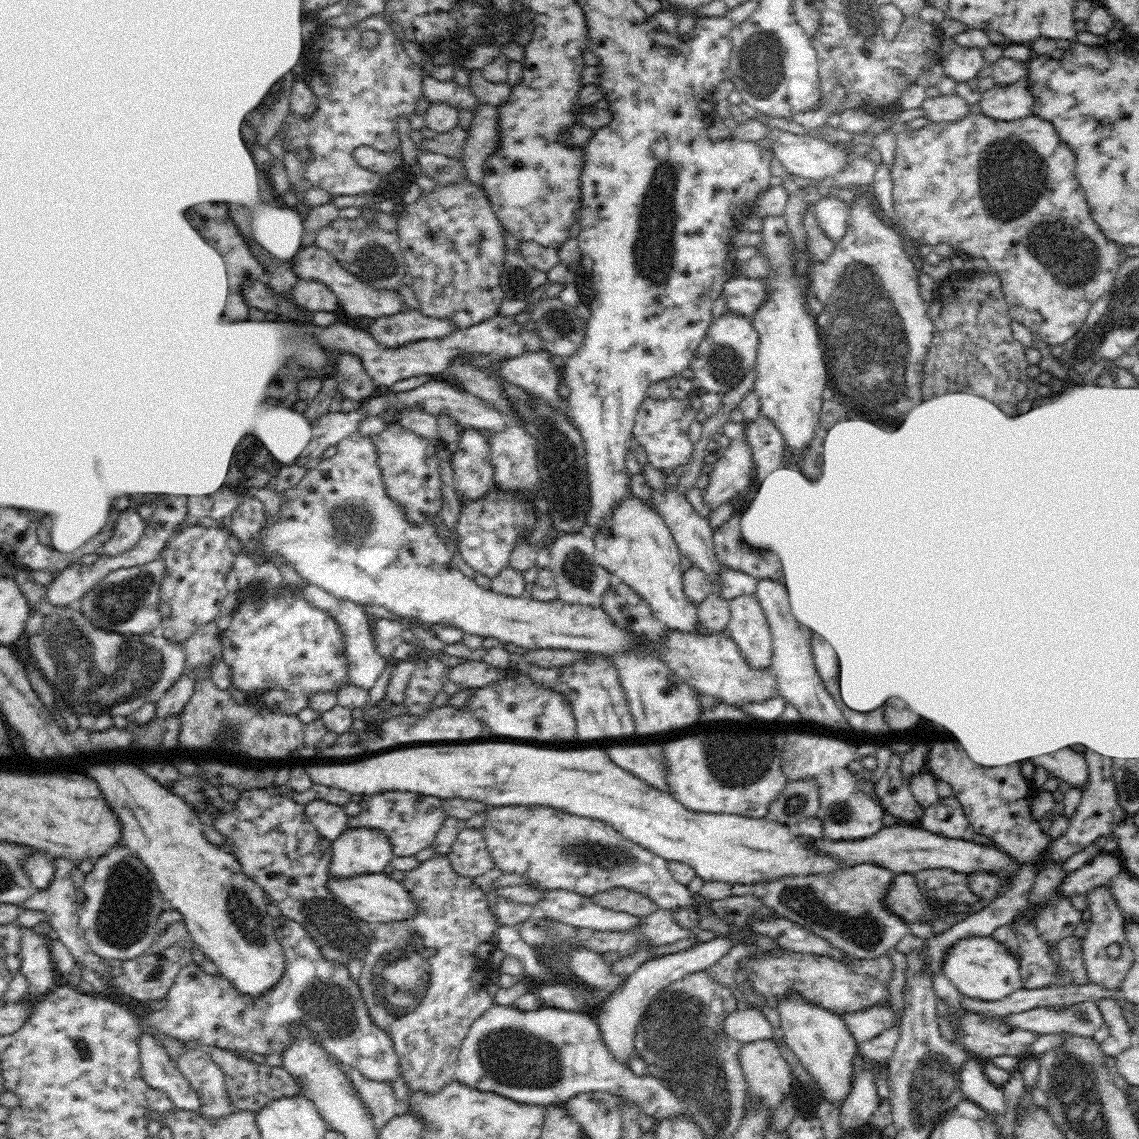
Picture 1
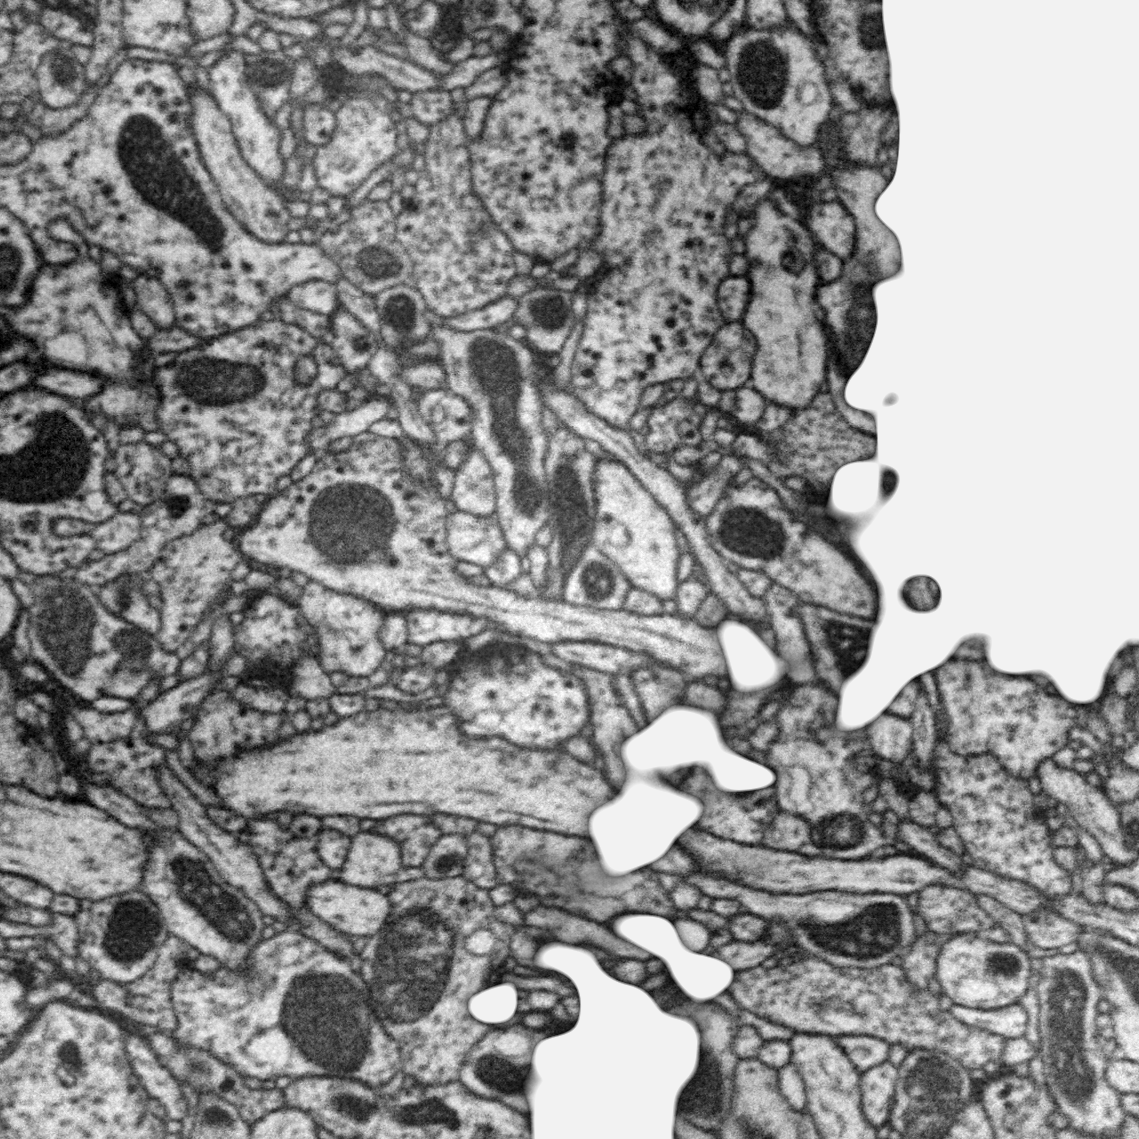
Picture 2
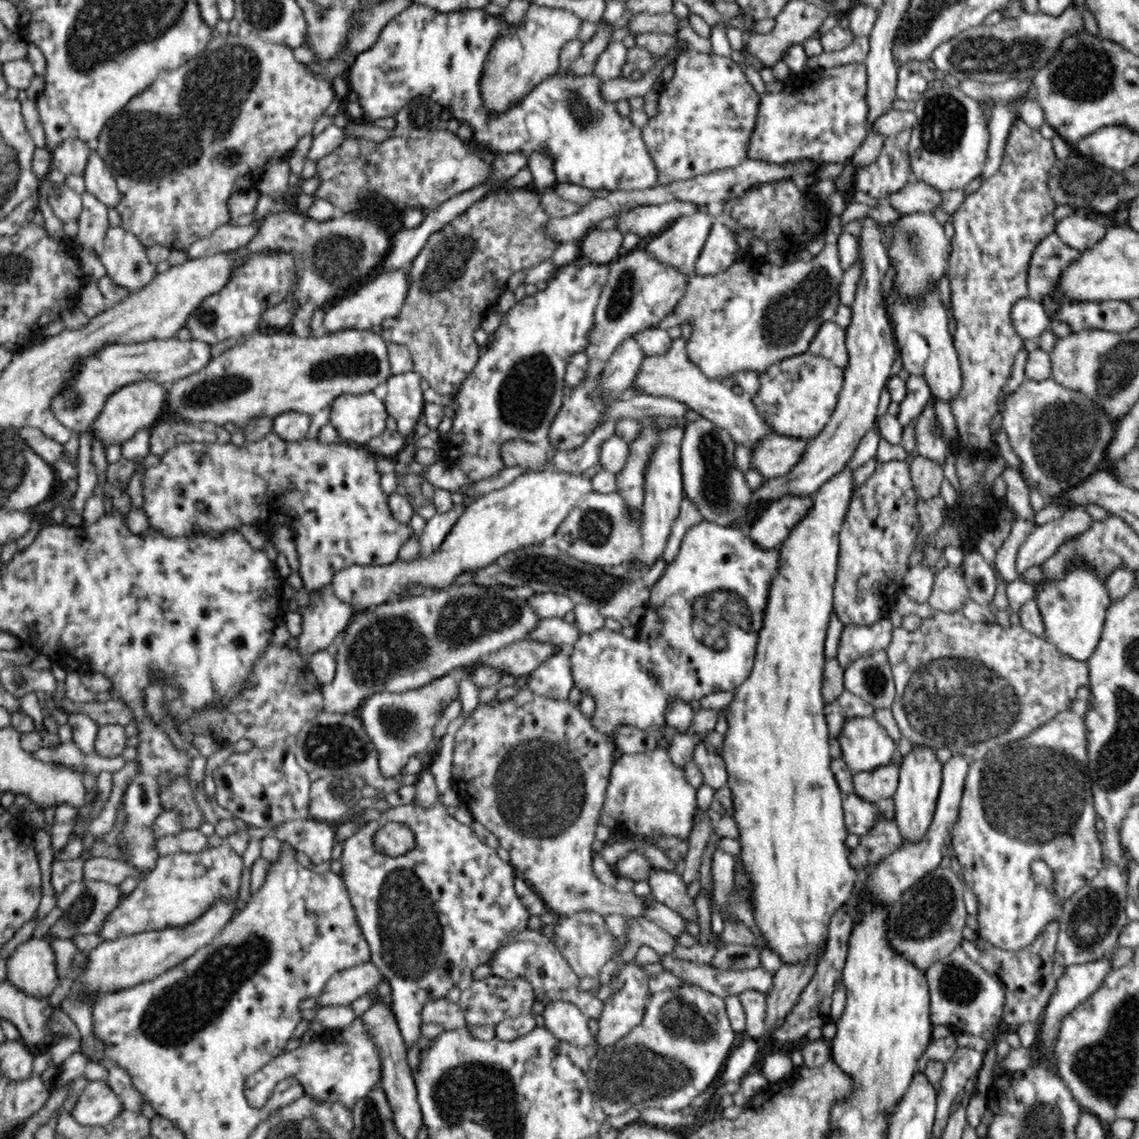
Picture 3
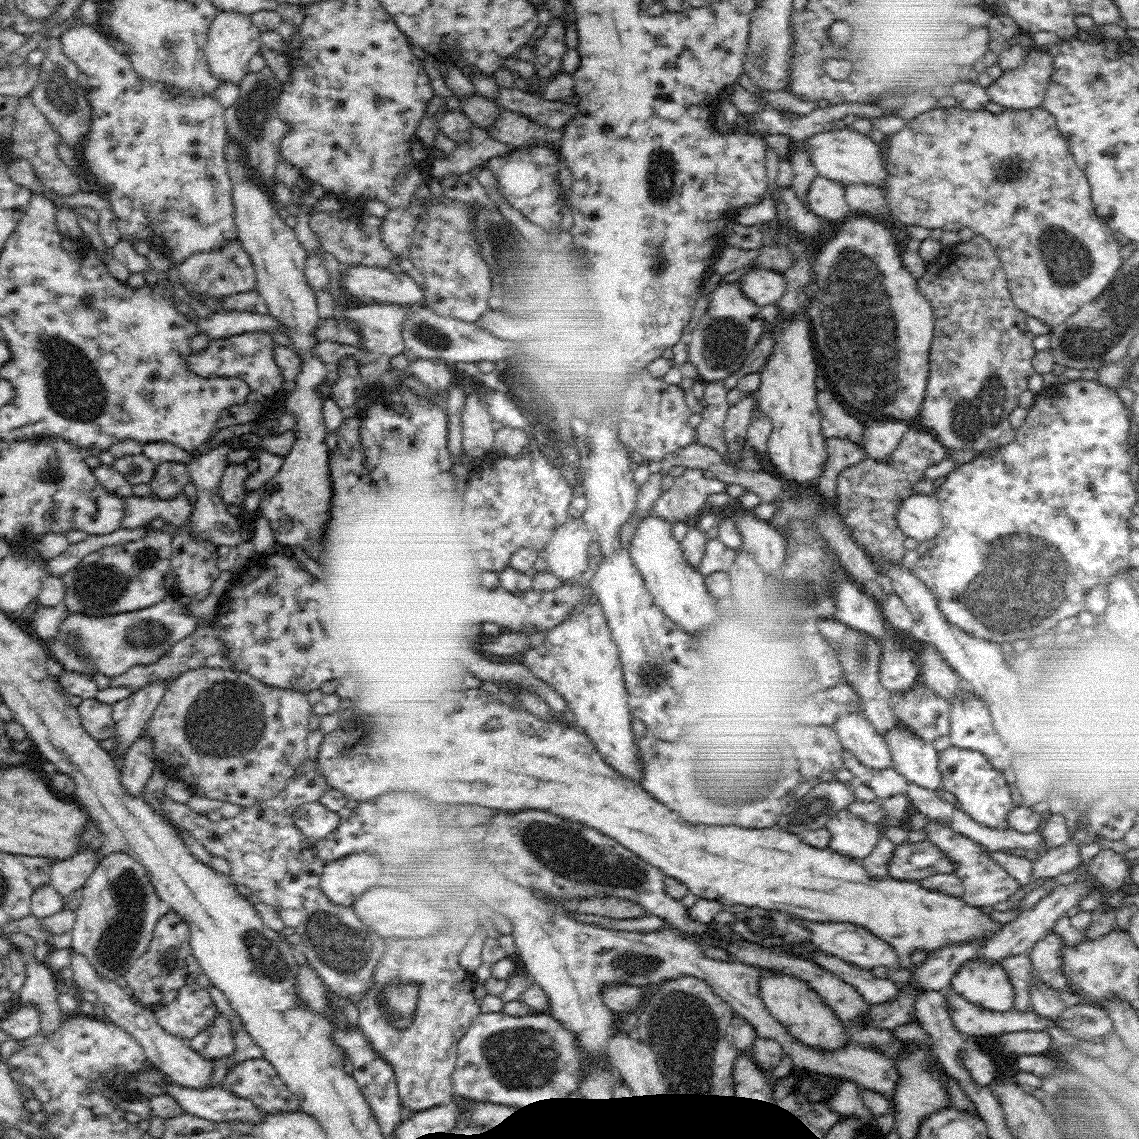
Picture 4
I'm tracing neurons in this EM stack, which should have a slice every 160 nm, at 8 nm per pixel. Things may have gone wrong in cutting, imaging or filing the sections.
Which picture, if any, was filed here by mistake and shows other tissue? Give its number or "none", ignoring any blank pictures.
none

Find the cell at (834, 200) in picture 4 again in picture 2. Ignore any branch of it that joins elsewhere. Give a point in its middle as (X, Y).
(830, 224)

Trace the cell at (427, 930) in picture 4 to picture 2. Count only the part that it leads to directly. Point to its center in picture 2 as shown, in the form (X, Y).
(353, 910)

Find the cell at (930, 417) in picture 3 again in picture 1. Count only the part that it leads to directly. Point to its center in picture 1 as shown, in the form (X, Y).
(571, 908)

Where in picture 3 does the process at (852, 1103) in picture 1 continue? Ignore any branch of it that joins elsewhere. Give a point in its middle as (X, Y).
(1080, 232)

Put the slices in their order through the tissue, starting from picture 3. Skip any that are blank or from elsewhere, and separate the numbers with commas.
3, 2, 1, 4

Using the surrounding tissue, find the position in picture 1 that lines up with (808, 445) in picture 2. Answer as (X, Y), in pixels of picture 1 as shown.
(808, 456)

